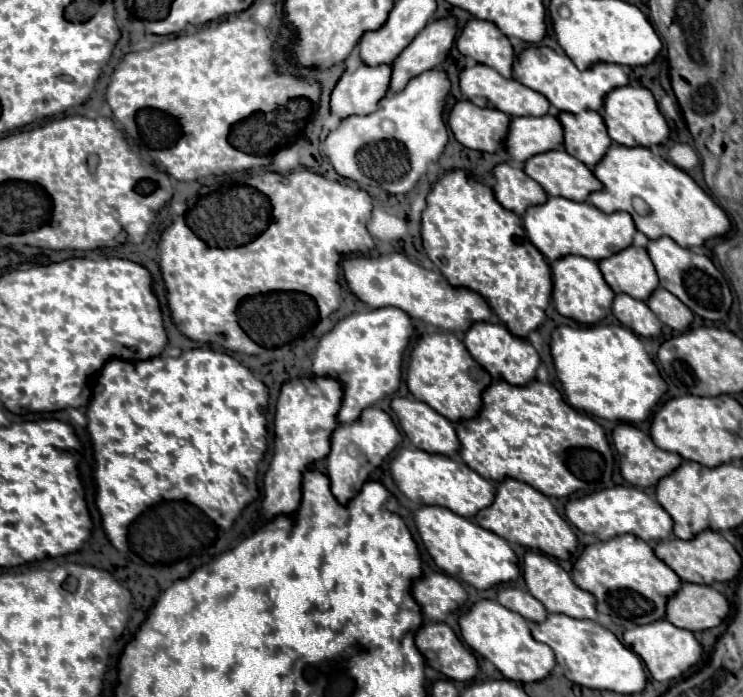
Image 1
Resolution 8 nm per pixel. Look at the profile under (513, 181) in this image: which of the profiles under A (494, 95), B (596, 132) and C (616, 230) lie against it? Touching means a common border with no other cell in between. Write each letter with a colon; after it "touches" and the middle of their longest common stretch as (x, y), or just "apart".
A: apart
B: apart
C: touches (534, 204)

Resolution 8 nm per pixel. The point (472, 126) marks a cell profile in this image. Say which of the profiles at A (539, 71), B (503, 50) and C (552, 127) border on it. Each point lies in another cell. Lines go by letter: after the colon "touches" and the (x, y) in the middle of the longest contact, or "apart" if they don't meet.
A: apart
B: apart
C: touches (506, 134)

